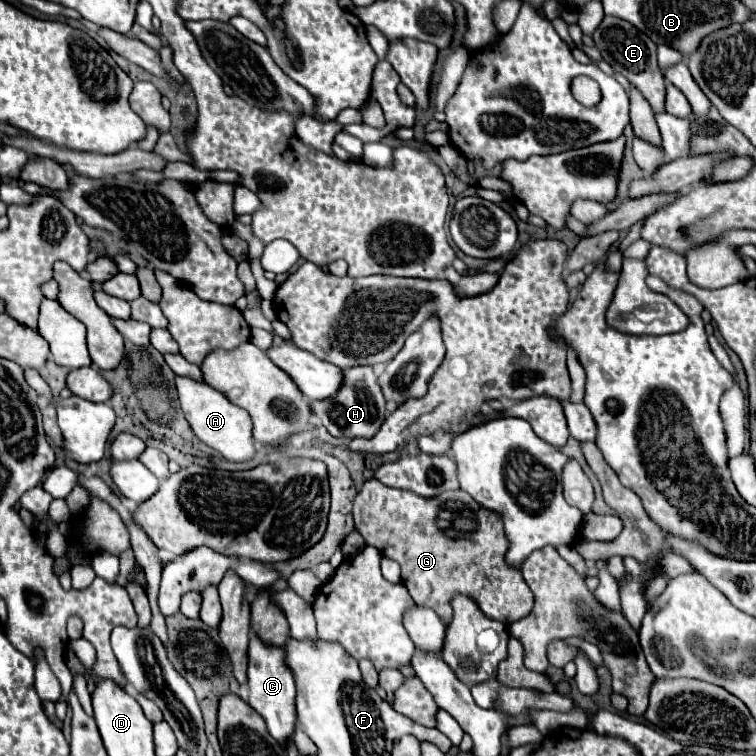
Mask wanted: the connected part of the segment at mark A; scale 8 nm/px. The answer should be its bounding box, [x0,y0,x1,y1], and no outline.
[175,377,255,461]

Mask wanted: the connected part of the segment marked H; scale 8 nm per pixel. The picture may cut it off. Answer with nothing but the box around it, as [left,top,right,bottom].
[309,367,385,437]

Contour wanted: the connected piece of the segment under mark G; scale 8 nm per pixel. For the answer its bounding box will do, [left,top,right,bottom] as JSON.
[353,479,533,625]

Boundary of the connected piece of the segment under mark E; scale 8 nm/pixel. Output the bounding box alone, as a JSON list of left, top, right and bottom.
[593,15,665,113]

